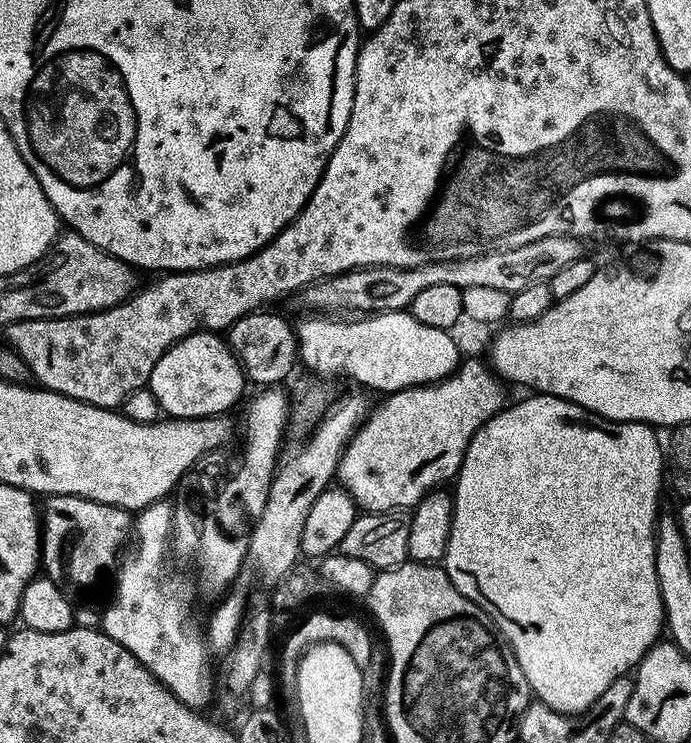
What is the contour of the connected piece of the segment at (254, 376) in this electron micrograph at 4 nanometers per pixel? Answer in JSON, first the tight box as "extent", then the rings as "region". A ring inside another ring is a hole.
{"extent":[226,310,298,386],"region":[[[257,310],[235,320],[226,330],[226,343],[236,355],[245,377],[256,386],[280,386],[298,368],[296,329],[293,321],[272,310]]]}

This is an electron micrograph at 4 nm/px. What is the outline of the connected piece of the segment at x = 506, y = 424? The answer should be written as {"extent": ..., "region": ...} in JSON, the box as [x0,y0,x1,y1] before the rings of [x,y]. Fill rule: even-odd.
{"extent":[442,394,666,714],"region":[[[528,394],[525,400],[511,404],[501,408],[499,414],[489,418],[477,430],[466,450],[454,480],[456,492],[452,502],[452,525],[442,567],[460,593],[491,615],[501,637],[516,655],[527,687],[536,691],[535,699],[555,712],[584,714],[596,703],[606,686],[610,686],[610,682],[639,664],[641,656],[657,643],[661,635],[659,632],[666,624],[664,603],[656,581],[656,562],[651,551],[644,552],[644,548],[651,549],[654,544],[656,498],[666,476],[666,456],[662,451],[661,437],[659,440],[649,425],[605,420],[603,416],[596,416],[582,406],[557,396]]]}

